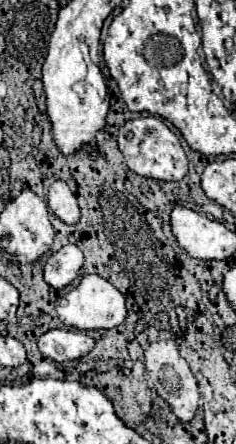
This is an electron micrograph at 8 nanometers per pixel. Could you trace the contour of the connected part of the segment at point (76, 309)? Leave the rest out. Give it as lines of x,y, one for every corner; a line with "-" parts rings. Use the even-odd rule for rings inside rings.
92,273
84,275
72,291
56,301
56,313
64,325
74,329
112,329
126,319
126,299
110,281

